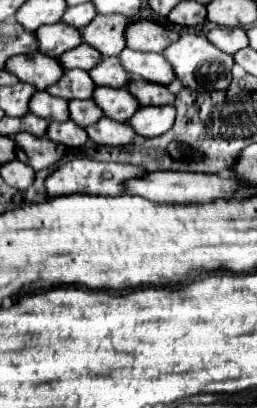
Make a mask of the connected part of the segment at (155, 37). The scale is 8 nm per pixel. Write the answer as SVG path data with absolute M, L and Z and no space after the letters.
M141 20L127 28L125 40L127 48L137 52L163 52L169 44L179 40L179 34L153 20Z

